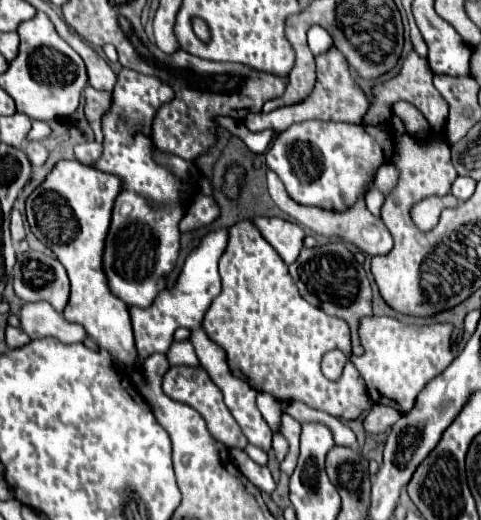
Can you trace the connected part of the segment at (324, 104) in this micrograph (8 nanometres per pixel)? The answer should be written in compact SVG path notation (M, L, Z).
M331 47L327 53L315 57L315 61L317 61L317 83L315 83L313 91L307 95L307 99L303 99L299 103L293 103L293 105L287 105L287 107L279 107L279 109L275 109L271 113L251 113L243 121L245 127L249 131L273 129L273 131L281 133L287 127L291 127L293 123L301 123L301 121L307 121L307 119L345 121L345 123L359 125L363 121L363 115L367 113L369 99L359 89L359 85L353 81L351 73L349 73L349 63L343 57L343 53L337 47Z

